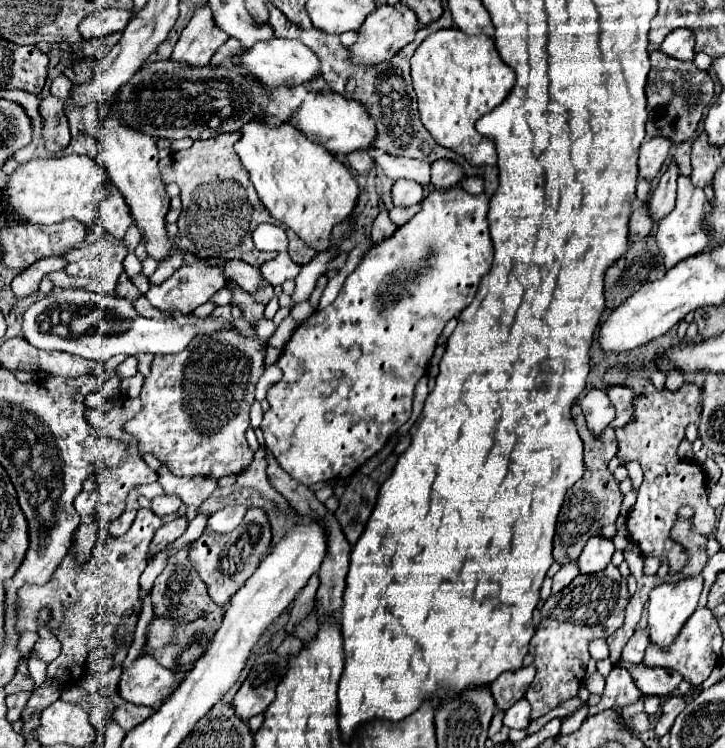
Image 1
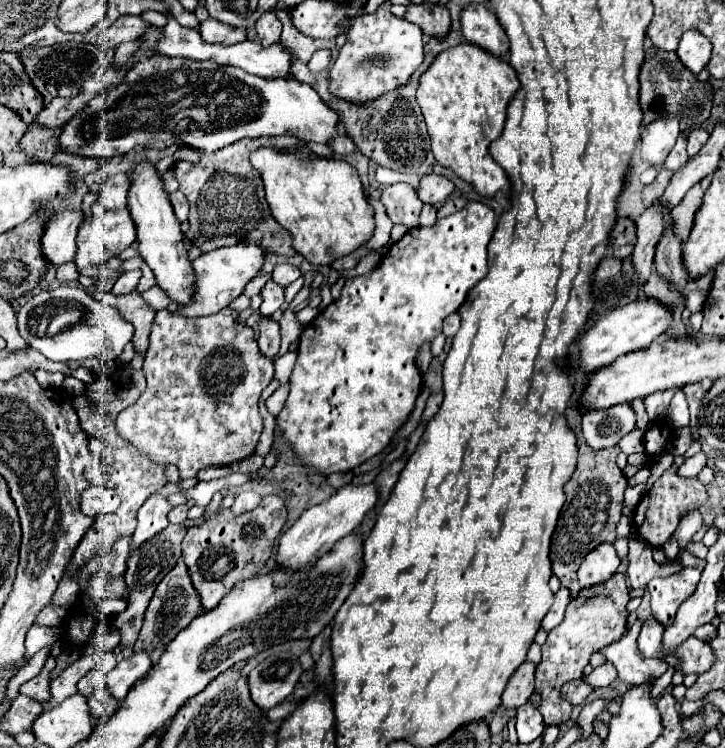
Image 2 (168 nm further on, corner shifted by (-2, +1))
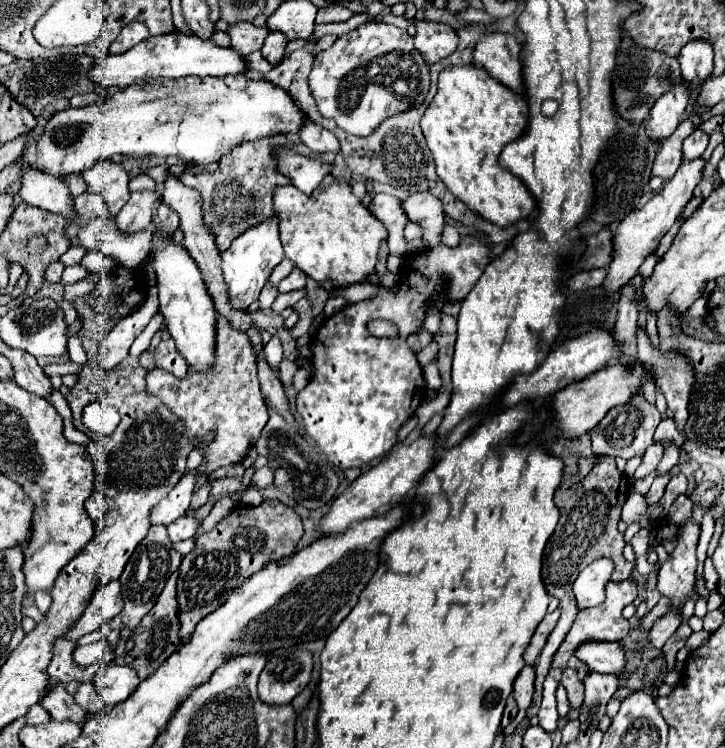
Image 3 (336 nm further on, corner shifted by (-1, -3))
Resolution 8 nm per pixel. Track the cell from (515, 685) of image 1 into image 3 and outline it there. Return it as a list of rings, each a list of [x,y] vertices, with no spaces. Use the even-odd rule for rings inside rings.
[[[524,666],[520,670],[520,676],[514,680],[514,690],[512,690],[512,696],[520,710],[526,710],[530,706],[532,694],[534,694],[534,668]]]

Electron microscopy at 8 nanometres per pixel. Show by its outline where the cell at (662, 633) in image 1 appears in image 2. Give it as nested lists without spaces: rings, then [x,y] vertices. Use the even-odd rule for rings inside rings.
[[[683,568],[681,572],[667,578],[653,578],[647,588],[651,594],[651,610],[661,624],[671,624],[677,608],[693,594],[701,568]]]

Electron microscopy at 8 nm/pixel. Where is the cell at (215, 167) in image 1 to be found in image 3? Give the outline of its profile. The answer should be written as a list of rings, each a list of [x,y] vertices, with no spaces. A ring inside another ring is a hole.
[[[272,136],[272,138],[262,138],[258,142],[246,142],[236,146],[228,156],[224,156],[218,162],[218,170],[212,174],[180,174],[178,180],[184,186],[196,188],[202,196],[202,204],[204,204],[204,224],[208,224],[208,228],[212,228],[212,234],[216,236],[216,248],[218,252],[224,252],[232,240],[244,232],[244,228],[252,228],[254,224],[260,224],[260,220],[274,216],[272,210],[272,188],[276,184],[290,184],[290,180],[280,174],[276,170],[276,158],[272,156],[274,148],[278,146],[288,146],[292,148],[296,154],[306,154],[308,158],[318,158],[324,160],[326,164],[334,162],[332,152],[328,154],[316,154],[312,150],[308,150],[304,144],[296,146],[292,144],[286,136]]]

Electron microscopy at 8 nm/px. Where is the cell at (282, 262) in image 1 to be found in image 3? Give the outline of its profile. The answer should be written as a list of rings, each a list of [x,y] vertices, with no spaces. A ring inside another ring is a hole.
[[[294,268],[280,284],[278,284],[278,290],[280,292],[290,292],[290,290],[300,290],[306,286],[306,274],[300,272],[298,268]]]

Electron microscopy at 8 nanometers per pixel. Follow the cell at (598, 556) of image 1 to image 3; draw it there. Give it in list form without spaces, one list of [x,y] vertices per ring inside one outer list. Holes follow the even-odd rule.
[[[600,558],[588,564],[578,574],[578,578],[574,580],[574,596],[578,600],[578,608],[598,606],[604,600],[604,588],[610,582],[612,570],[614,562],[608,558]]]

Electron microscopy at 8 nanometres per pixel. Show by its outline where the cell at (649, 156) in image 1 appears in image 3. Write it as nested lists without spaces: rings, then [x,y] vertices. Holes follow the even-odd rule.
[[[686,84],[670,88],[666,94],[662,94],[660,100],[654,104],[650,118],[646,120],[648,136],[660,142],[668,138],[676,130],[676,126],[682,122],[688,104],[690,104],[690,92]]]

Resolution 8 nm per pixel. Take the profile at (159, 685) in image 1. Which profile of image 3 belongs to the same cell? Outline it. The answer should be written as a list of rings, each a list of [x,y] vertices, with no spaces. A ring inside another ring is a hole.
[[[108,664],[102,666],[102,670],[96,672],[94,686],[104,700],[106,710],[112,710],[114,704],[124,702],[140,684],[140,678],[136,676],[136,670],[130,666],[118,666],[118,664]]]

